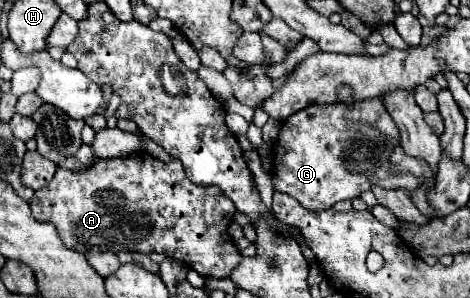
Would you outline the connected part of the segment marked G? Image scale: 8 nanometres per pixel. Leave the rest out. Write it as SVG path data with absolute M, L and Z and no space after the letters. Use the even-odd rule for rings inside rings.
M382 98L359 101L352 110L344 104L314 104L284 120L274 142L274 190L294 196L308 210L322 210L334 206L338 200L360 196L370 186L414 190L420 180L412 174L388 174L388 148L384 140L370 126L352 126L352 118L380 124L380 130L398 140L398 130L388 112L382 108Z

